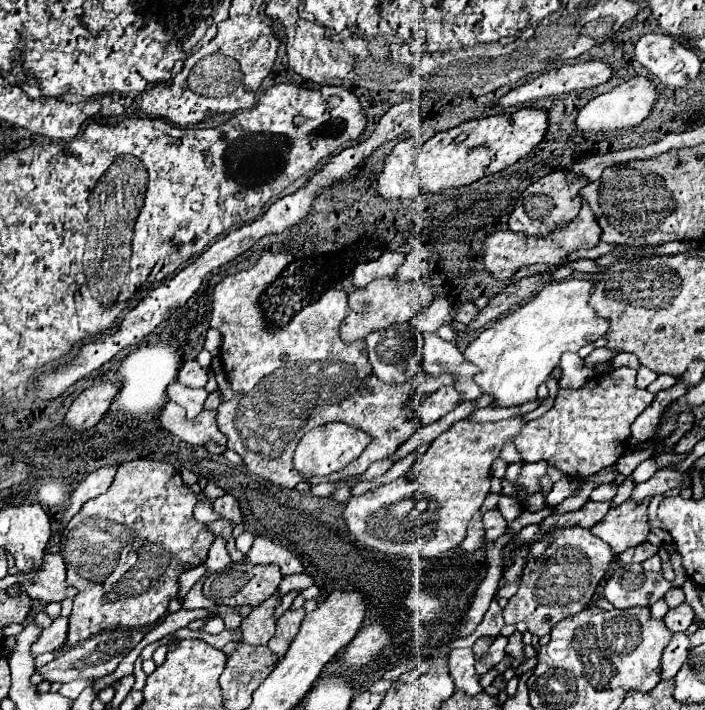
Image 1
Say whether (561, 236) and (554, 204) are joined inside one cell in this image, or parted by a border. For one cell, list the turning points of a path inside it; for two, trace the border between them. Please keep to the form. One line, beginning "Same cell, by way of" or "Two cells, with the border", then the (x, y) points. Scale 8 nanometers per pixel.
Two cells, with the border (509, 230), (523, 233), (527, 236), (548, 235), (556, 227), (567, 225), (574, 217), (577, 217), (582, 208), (583, 200)

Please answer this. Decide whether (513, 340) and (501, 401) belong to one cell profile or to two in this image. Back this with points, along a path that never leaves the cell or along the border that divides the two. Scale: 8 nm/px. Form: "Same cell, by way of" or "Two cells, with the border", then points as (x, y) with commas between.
Same cell, by way of (523, 351)

